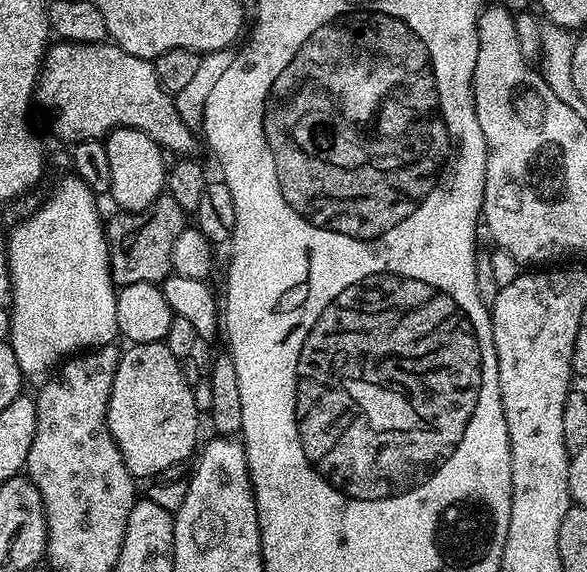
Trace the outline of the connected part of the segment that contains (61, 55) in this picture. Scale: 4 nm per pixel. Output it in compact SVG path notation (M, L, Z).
M54 42L49 45L46 59L42 62L42 70L38 74L36 89L37 103L50 108L46 116L50 119L50 128L62 140L73 146L84 140L102 140L115 128L135 128L148 138L157 142L159 148L178 154L190 154L194 148L194 136L190 133L191 125L182 120L177 112L175 97L162 87L153 63L141 60L113 42L101 44L72 44Z

